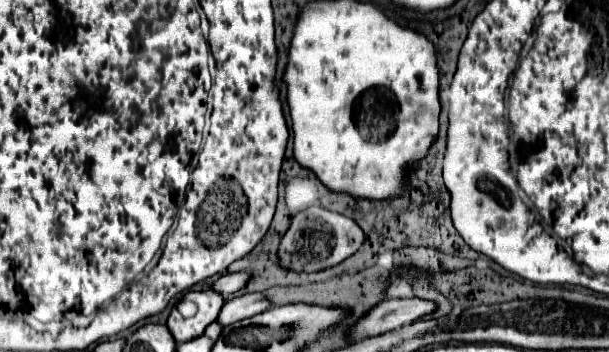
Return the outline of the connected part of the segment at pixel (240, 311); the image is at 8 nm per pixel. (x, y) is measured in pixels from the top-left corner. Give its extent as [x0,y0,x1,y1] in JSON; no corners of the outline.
[218,292,272,326]

